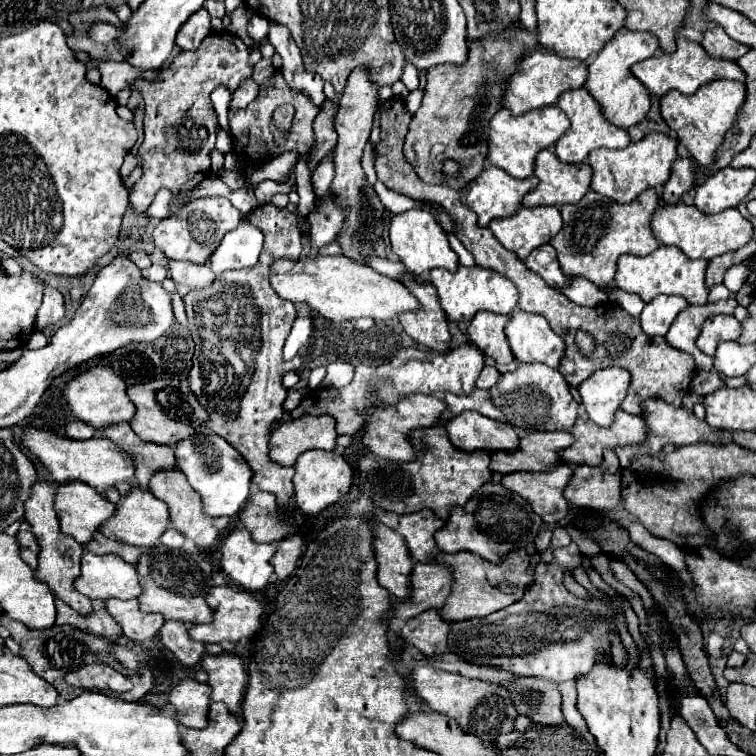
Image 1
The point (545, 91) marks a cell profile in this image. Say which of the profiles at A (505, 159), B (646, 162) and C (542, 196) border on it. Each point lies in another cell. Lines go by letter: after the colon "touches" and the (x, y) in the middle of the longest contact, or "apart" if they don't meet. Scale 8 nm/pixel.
A: touches (528, 110)
B: apart
C: apart

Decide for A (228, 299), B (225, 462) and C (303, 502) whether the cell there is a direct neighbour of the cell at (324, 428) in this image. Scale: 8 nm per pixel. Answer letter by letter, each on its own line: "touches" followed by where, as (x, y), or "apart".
A: touches (269, 451)
B: apart
C: touches (312, 449)

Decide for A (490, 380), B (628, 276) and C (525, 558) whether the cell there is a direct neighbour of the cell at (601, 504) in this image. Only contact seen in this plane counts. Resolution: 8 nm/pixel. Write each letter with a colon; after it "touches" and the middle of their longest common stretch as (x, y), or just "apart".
A: apart
B: apart
C: apart

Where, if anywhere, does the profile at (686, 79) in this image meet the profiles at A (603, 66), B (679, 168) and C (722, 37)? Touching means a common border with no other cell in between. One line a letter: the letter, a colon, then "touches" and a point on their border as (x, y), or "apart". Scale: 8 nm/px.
A: touches (637, 77)
B: apart
C: touches (715, 57)

